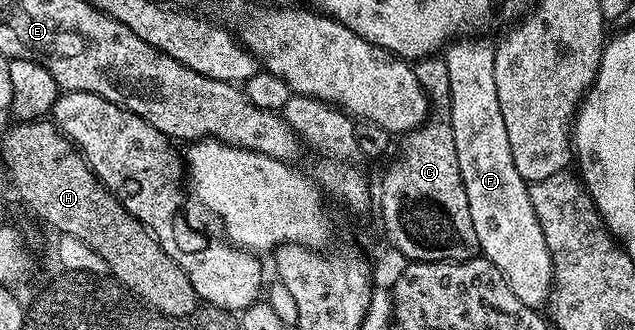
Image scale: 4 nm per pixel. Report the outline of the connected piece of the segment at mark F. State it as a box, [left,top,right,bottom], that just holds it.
[444,38,554,310]

